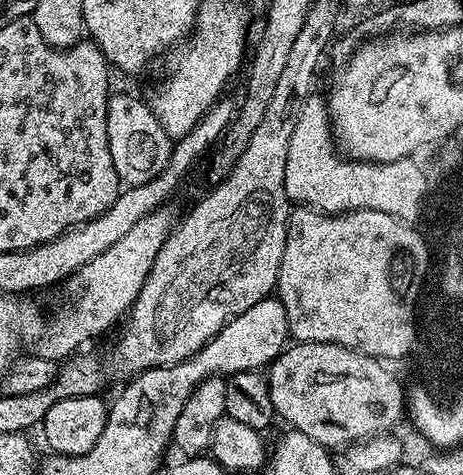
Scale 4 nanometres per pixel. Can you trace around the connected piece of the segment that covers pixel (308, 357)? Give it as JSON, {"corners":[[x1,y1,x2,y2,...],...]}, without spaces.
{"corners":[[296,342,289,345,266,370,273,411,289,423,291,429,318,440,330,452,339,452,355,442,392,432,405,421,405,387,387,370,379,358,371,358,357,350,333,342]]}

